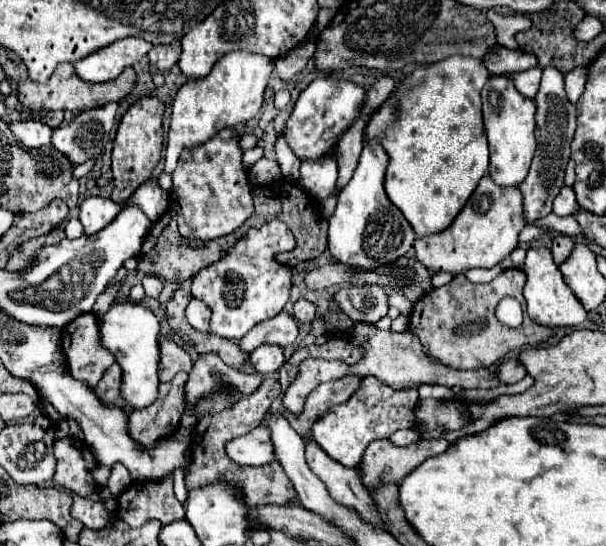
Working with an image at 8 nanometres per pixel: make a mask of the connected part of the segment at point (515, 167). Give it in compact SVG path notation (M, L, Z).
M494 75L482 89L482 111L484 111L486 137L490 145L488 175L500 187L518 187L528 175L532 157L536 153L534 101L528 101L528 97L520 95L504 75Z

